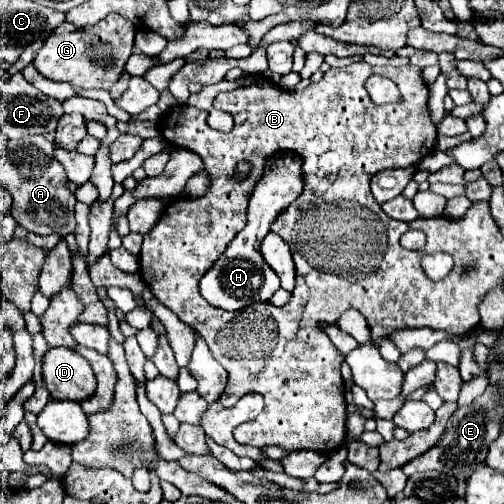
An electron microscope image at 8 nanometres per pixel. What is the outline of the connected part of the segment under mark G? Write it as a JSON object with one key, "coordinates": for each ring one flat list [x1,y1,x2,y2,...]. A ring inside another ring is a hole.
{"coordinates":[[106,16,96,26,76,28,74,24,64,22,58,26,42,44,34,58,36,70,54,82,70,82,80,88,104,88,110,90,118,78,124,74,124,64,134,48,136,28,128,24,122,16]]}

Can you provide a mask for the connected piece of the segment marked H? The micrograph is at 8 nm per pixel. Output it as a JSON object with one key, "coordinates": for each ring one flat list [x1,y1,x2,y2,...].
{"coordinates":[[292,154,276,156,270,162,272,164,266,166,266,172,260,184,256,184,252,192,246,228,238,232,236,238,228,244,236,248,226,248,226,252,216,260,216,264,200,280,200,292,204,300,226,312,242,310,254,302,270,302,274,292,280,290,280,280,276,272,272,272,272,268,266,264,260,252,260,246,264,236,270,232,272,220,282,212,282,208,286,208,292,200,296,200,298,192,302,190,302,172,300,172,300,158]]}

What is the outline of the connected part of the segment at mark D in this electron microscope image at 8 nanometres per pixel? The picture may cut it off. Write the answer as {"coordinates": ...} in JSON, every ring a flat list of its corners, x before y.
{"coordinates":[[50,348,44,356,44,384,54,400,84,402,96,392,96,376,90,364,68,348]]}

